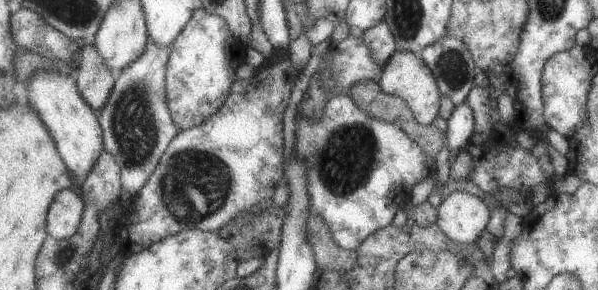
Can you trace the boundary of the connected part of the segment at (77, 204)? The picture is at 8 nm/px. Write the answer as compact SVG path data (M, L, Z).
M62 189L54 197L47 216L49 234L58 240L74 236L80 228L87 204L82 193Z

